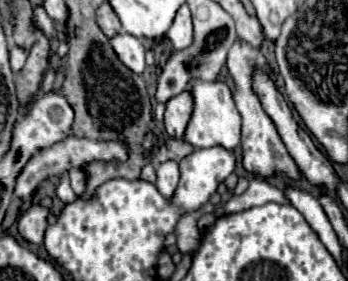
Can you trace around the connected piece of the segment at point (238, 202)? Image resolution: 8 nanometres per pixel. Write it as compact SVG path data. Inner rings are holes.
M254 177L250 181L250 187L242 195L232 197L224 205L224 209L226 209L226 213L236 213L236 211L242 211L242 209L250 209L250 207L256 207L256 205L264 205L268 201L288 203L286 197L282 197L282 191L278 187L274 187L272 183L268 183L264 177Z

